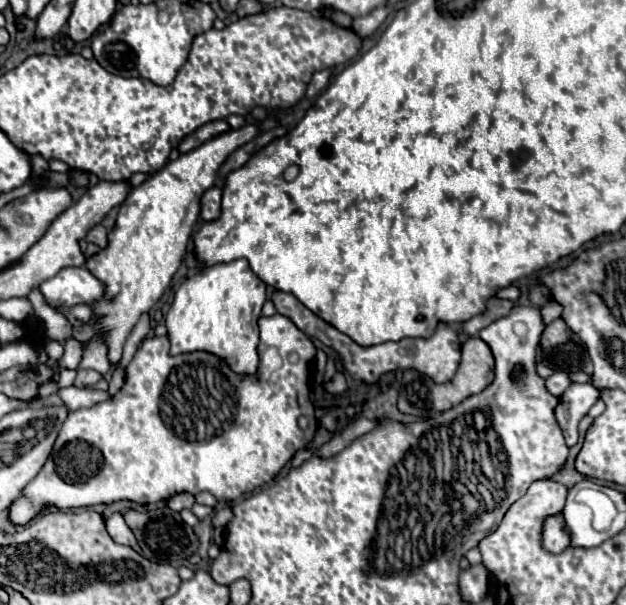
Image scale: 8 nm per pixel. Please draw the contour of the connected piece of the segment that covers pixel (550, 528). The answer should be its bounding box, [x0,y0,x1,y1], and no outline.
[543,515,569,553]

